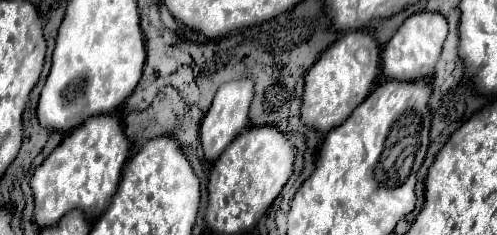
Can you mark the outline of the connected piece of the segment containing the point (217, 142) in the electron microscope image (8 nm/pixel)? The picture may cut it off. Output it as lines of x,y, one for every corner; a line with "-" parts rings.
241,77
229,83
223,83
213,99
211,109
207,111
207,115
203,117
201,123
201,145
203,145
203,153
207,161
215,161
223,149
241,133
247,129
249,125
249,105
253,101
253,87
255,81
251,77

